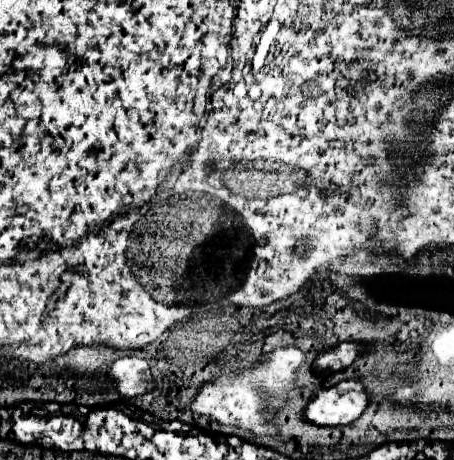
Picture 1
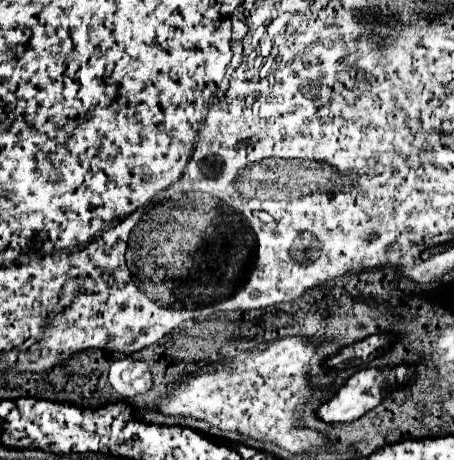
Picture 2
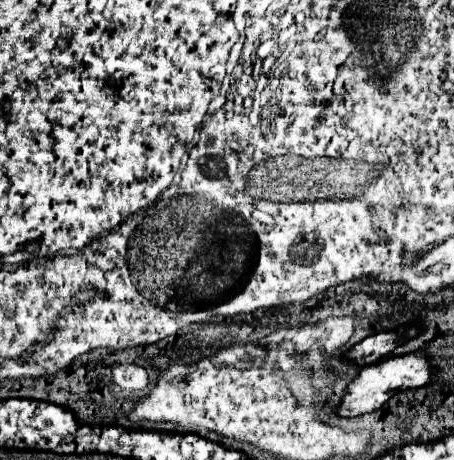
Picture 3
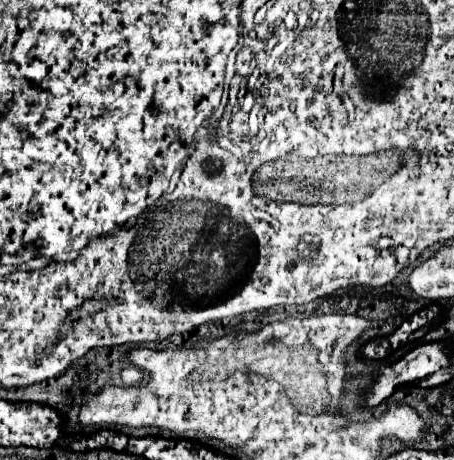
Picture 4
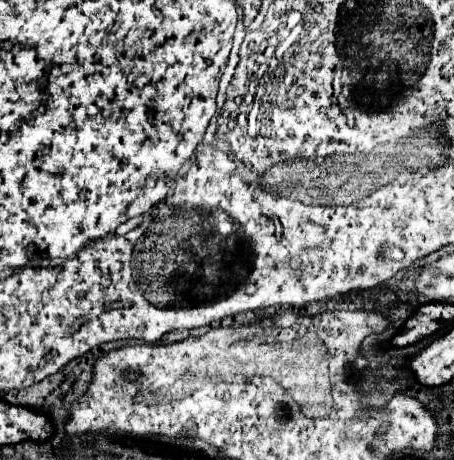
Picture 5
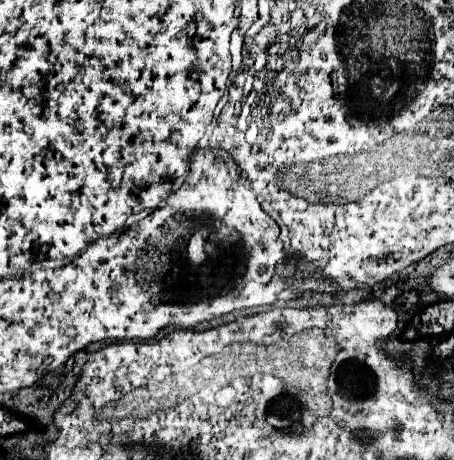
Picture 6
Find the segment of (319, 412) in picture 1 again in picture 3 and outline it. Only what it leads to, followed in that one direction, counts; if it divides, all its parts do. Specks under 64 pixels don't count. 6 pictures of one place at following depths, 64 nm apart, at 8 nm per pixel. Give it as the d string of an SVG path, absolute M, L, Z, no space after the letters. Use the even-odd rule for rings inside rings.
M422 350L414 352L414 354L406 354L406 356L388 358L388 360L380 362L380 364L362 368L360 374L354 378L354 382L348 386L346 394L342 396L342 400L340 400L338 408L336 408L336 416L340 416L340 418L354 418L354 416L378 410L392 396L392 392L408 390L408 388L420 388L420 386L430 382L434 372L436 370L430 368L430 364L428 364L428 360L426 360Z

